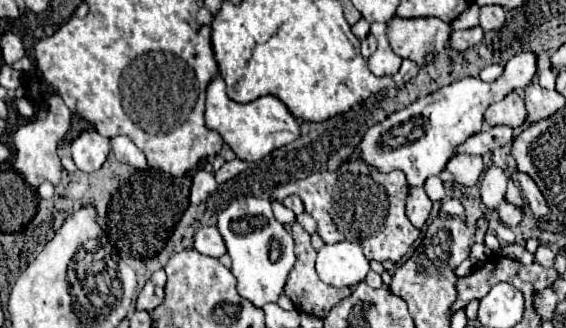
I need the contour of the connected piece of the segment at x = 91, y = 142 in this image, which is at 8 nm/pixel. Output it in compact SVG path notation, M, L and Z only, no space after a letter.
M96 130L82 132L72 142L72 160L84 172L100 170L100 166L106 162L108 152L110 152L110 140L100 136Z

